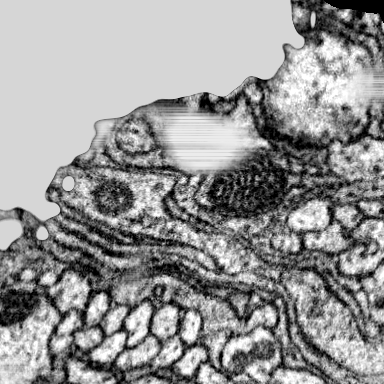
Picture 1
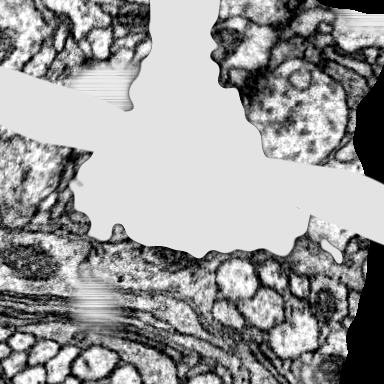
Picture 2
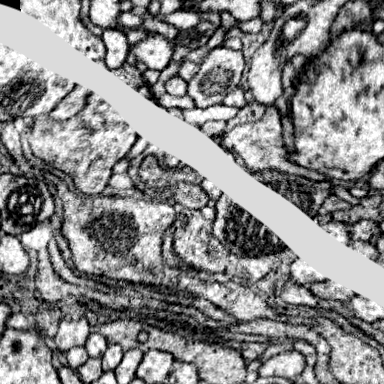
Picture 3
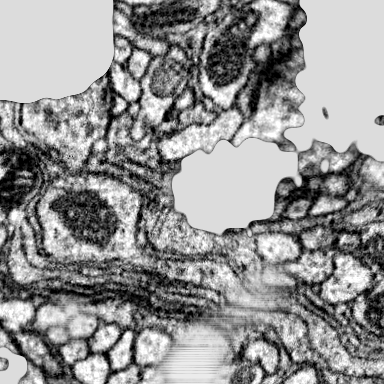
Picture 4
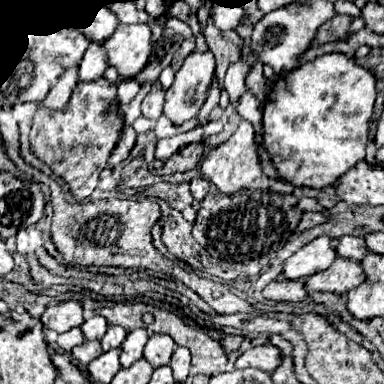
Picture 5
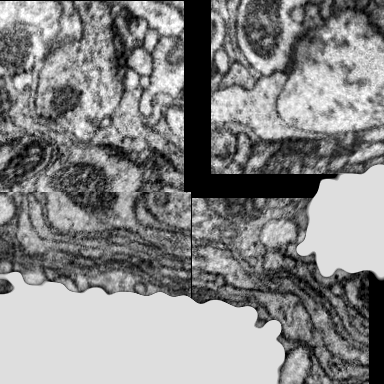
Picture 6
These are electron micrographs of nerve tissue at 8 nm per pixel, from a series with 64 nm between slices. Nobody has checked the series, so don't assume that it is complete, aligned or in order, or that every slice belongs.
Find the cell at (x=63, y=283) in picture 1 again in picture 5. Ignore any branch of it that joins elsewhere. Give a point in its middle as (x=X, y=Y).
(x=61, y=317)

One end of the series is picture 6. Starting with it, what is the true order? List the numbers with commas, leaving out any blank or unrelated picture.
6, 4, 2, 3, 5, 1

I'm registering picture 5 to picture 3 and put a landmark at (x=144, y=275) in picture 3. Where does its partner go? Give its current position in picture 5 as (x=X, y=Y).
(x=132, y=265)

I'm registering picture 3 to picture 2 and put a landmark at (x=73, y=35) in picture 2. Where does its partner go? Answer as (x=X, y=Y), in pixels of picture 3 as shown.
(x=126, y=54)

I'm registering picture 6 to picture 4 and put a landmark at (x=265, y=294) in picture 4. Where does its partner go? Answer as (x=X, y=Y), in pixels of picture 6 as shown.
(x=265, y=272)

